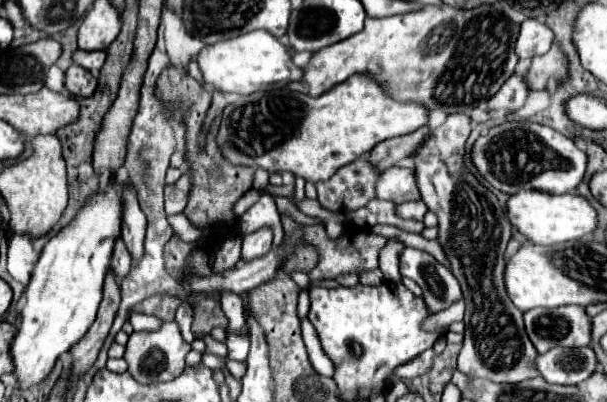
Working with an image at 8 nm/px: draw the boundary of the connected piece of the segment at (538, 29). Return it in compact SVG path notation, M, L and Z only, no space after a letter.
M525 19L521 23L521 31L517 37L517 57L519 59L531 59L537 55L543 55L549 51L551 43L553 43L553 31L539 23L537 19Z

